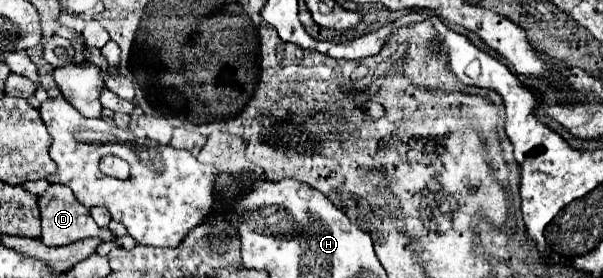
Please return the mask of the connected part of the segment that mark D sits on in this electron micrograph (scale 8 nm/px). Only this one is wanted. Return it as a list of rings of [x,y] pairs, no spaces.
[[[50,185],[48,191],[44,191],[38,197],[40,207],[40,219],[42,219],[42,243],[48,247],[62,247],[76,243],[86,237],[102,237],[102,229],[94,223],[88,209],[76,201],[72,191],[64,185]]]

